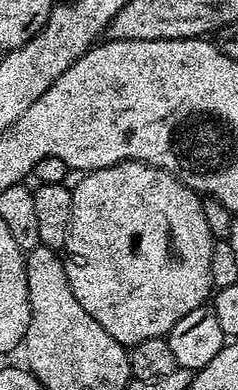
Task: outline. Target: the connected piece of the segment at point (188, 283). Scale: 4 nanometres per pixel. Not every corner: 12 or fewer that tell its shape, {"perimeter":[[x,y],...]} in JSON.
{"perimeter":[[123,160],[72,190],[62,259],[118,343],[213,291],[203,199]]}

